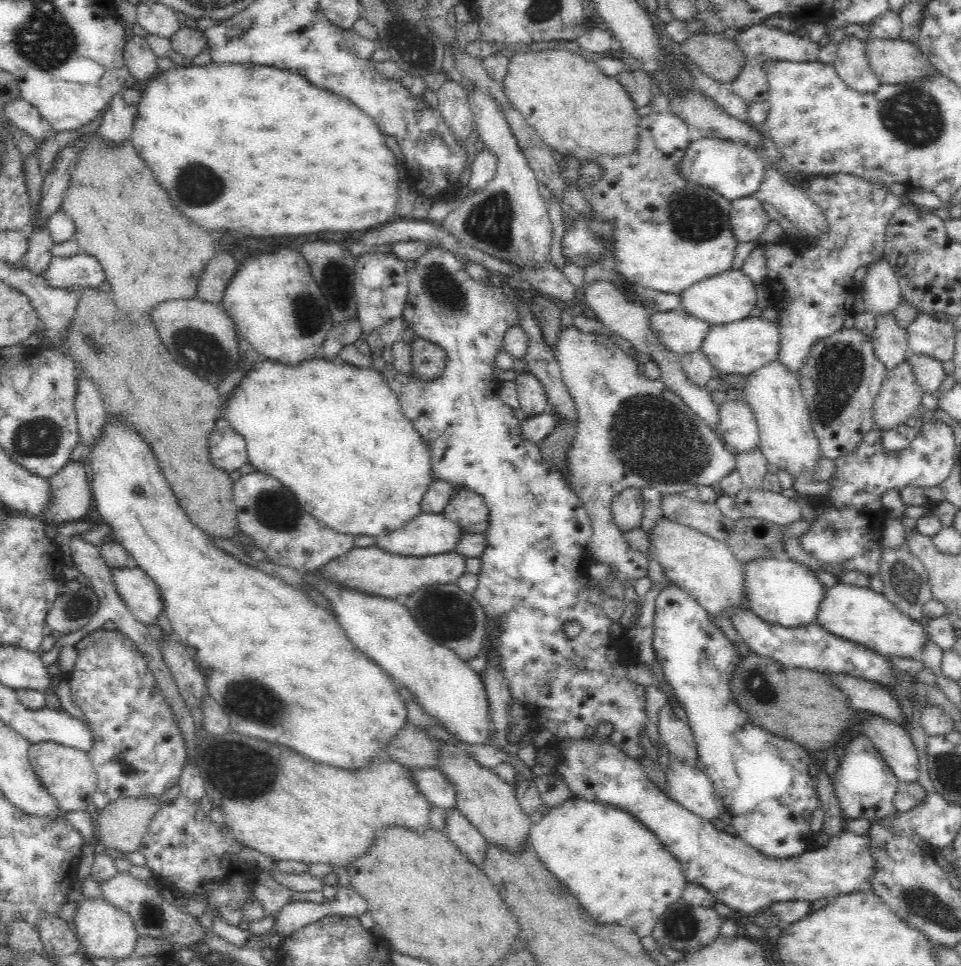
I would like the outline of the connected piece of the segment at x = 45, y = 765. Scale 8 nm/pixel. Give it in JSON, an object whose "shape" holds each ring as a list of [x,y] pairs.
{"shape":[[[56,742],[31,744],[29,760],[41,783],[58,801],[62,811],[87,811],[92,808],[92,795],[98,791],[98,779],[90,756]]]}

